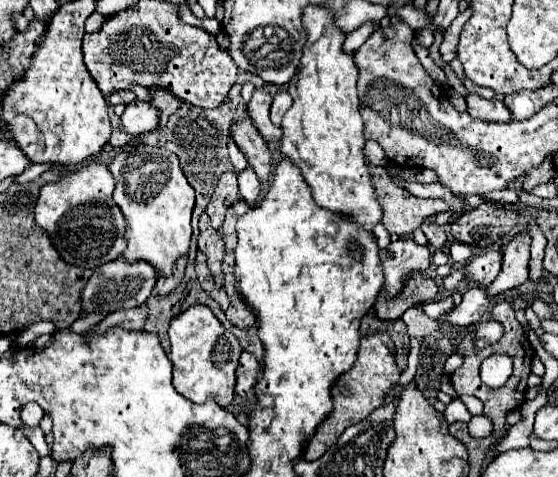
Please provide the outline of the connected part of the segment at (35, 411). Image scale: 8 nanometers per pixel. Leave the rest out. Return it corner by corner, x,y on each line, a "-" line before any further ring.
26,403
20,409
20,419
22,419
24,427
28,427
28,429
36,429
42,417
44,417
44,409
40,405
36,405
36,403

